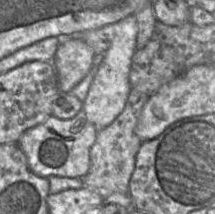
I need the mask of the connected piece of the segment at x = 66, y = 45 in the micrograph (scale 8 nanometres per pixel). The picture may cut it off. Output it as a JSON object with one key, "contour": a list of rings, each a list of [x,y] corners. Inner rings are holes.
{"contour":[[[76,36],[61,40],[52,60],[60,92],[69,93],[85,77],[94,56],[94,50]]]}

